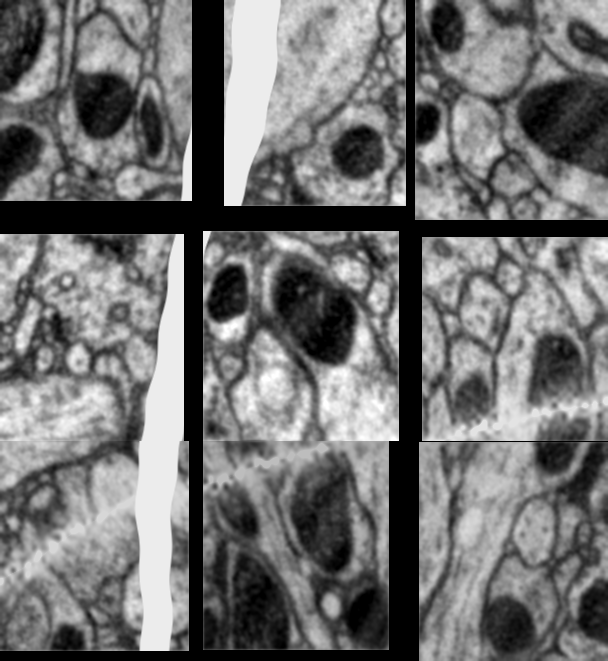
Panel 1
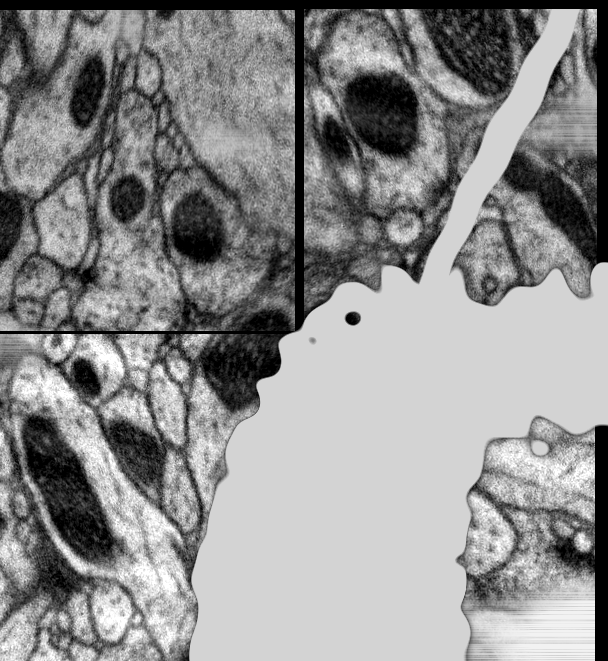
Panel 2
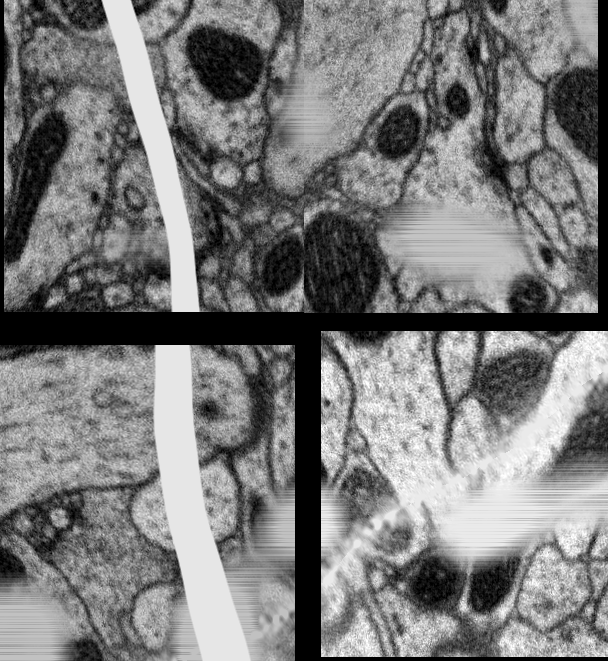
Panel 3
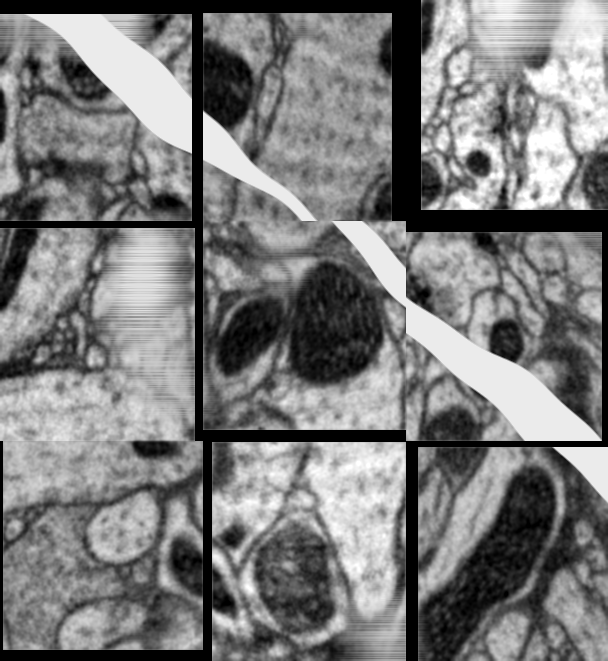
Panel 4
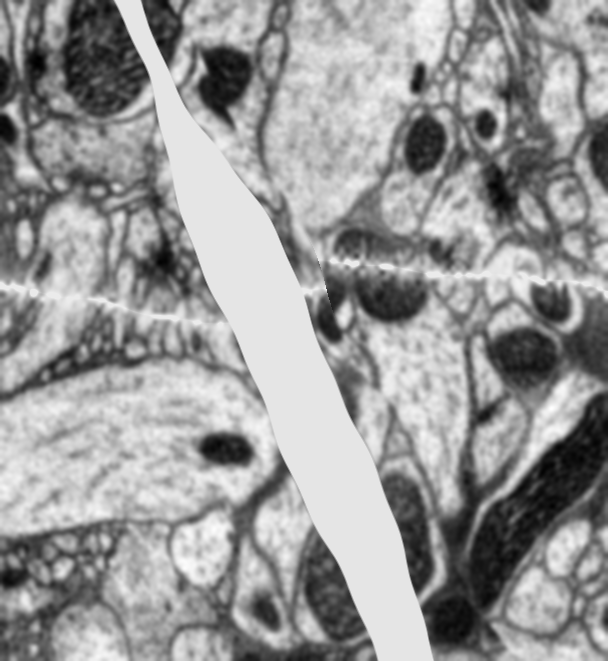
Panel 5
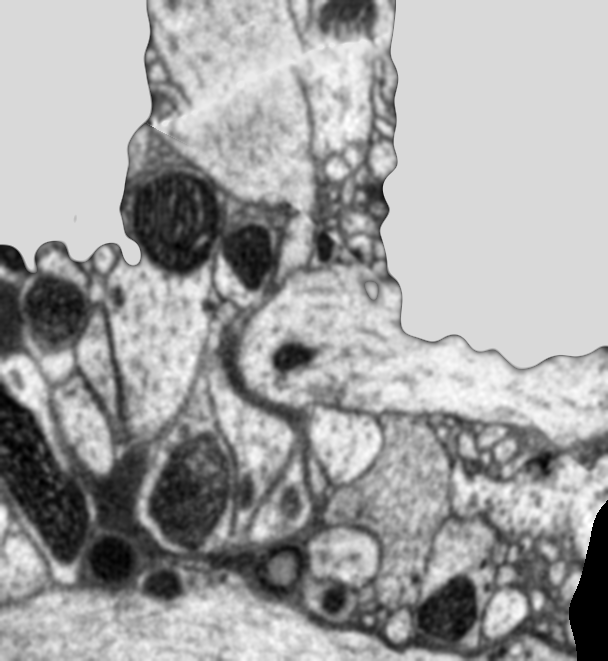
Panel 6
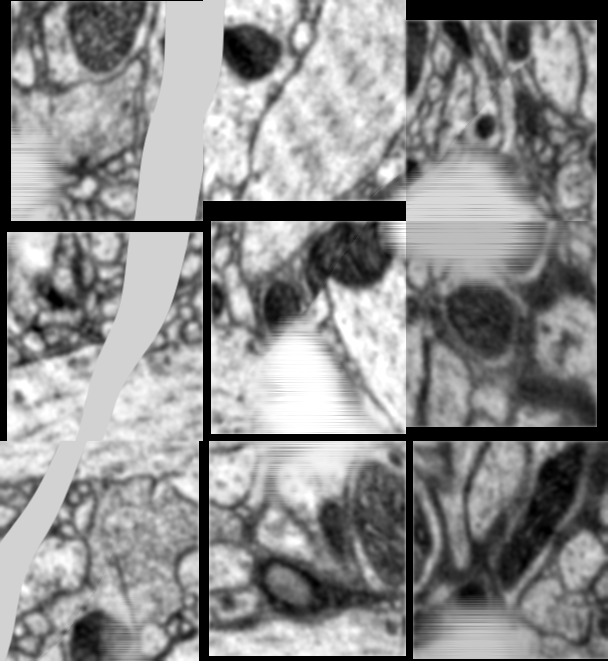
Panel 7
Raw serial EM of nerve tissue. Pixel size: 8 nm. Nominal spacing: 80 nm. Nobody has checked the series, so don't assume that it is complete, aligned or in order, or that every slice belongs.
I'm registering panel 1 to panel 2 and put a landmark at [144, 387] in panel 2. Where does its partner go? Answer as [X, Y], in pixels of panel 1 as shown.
[445, 327]

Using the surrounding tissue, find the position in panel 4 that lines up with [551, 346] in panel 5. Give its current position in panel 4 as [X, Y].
[472, 421]

